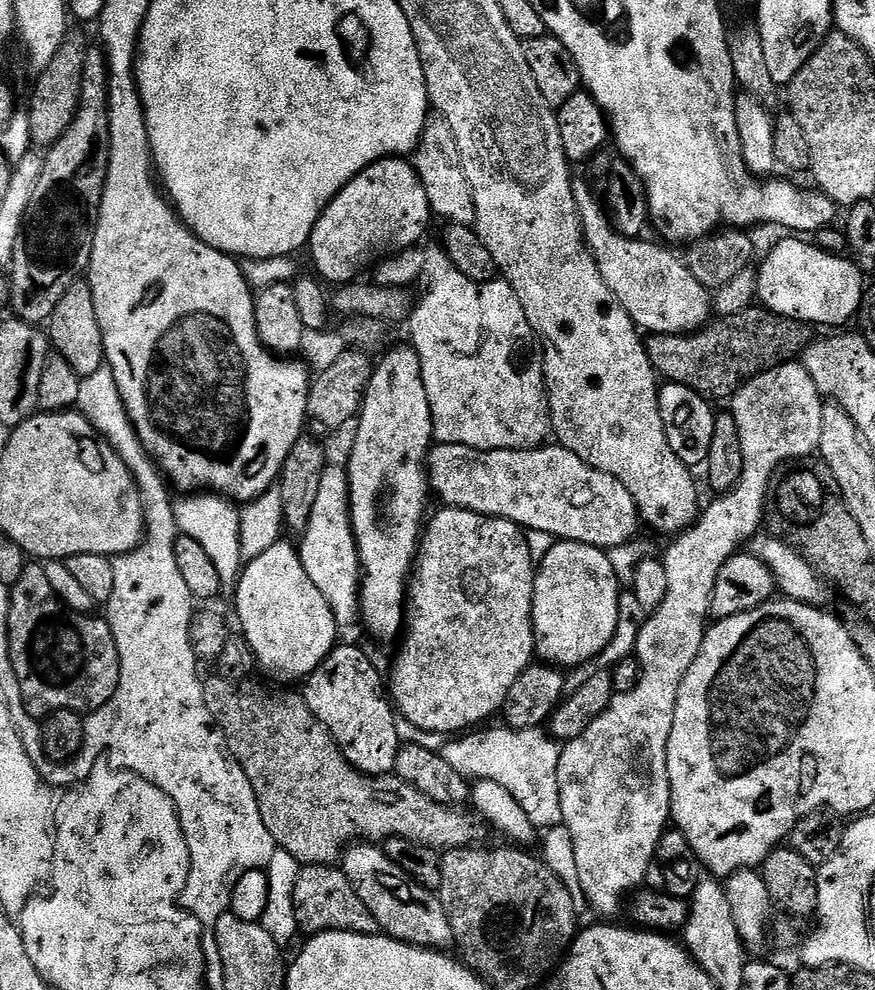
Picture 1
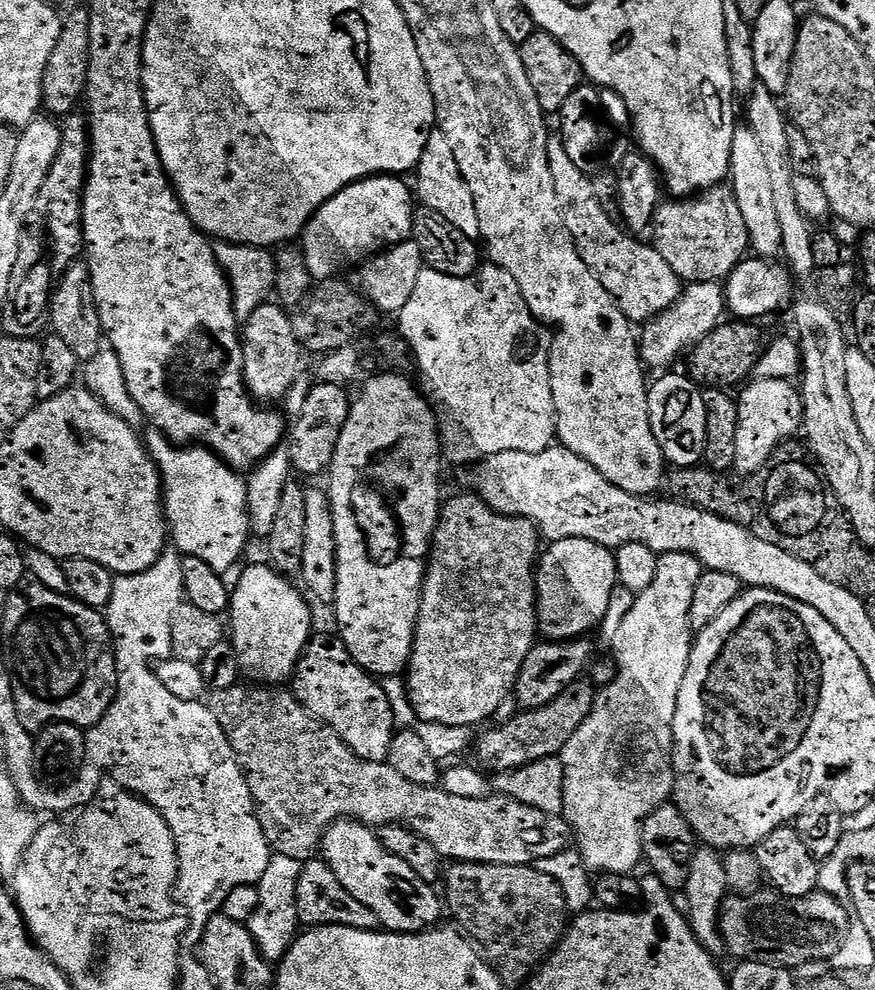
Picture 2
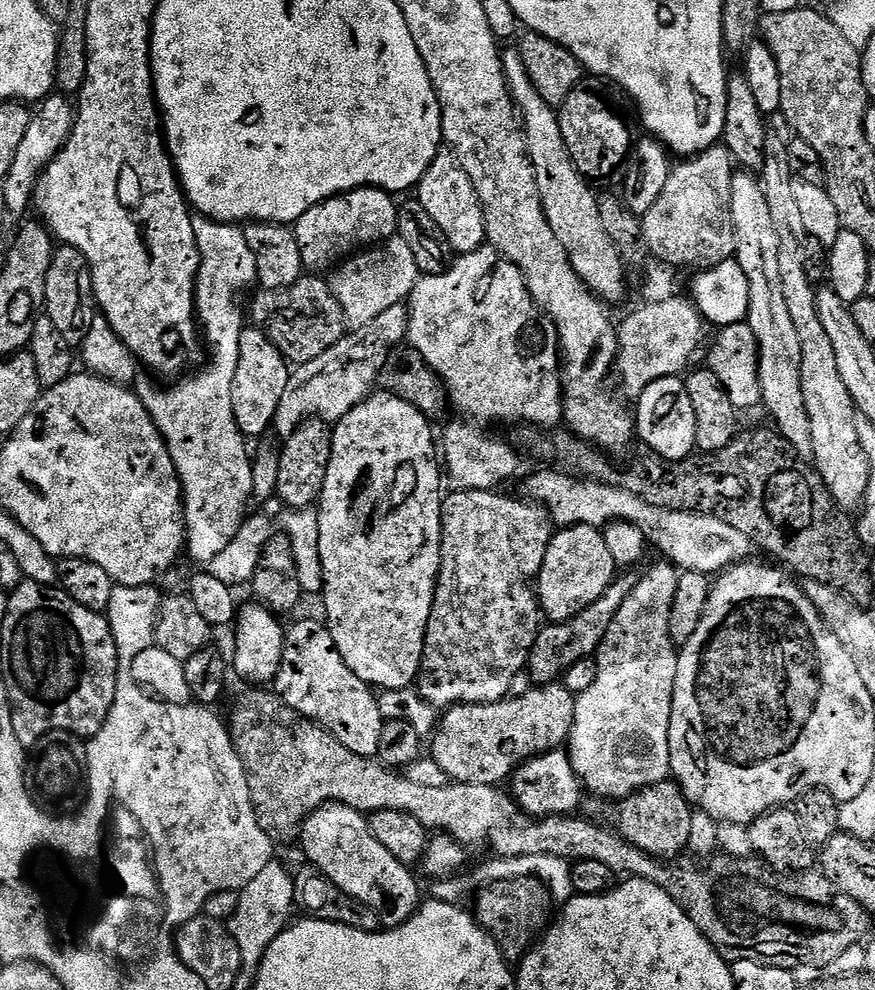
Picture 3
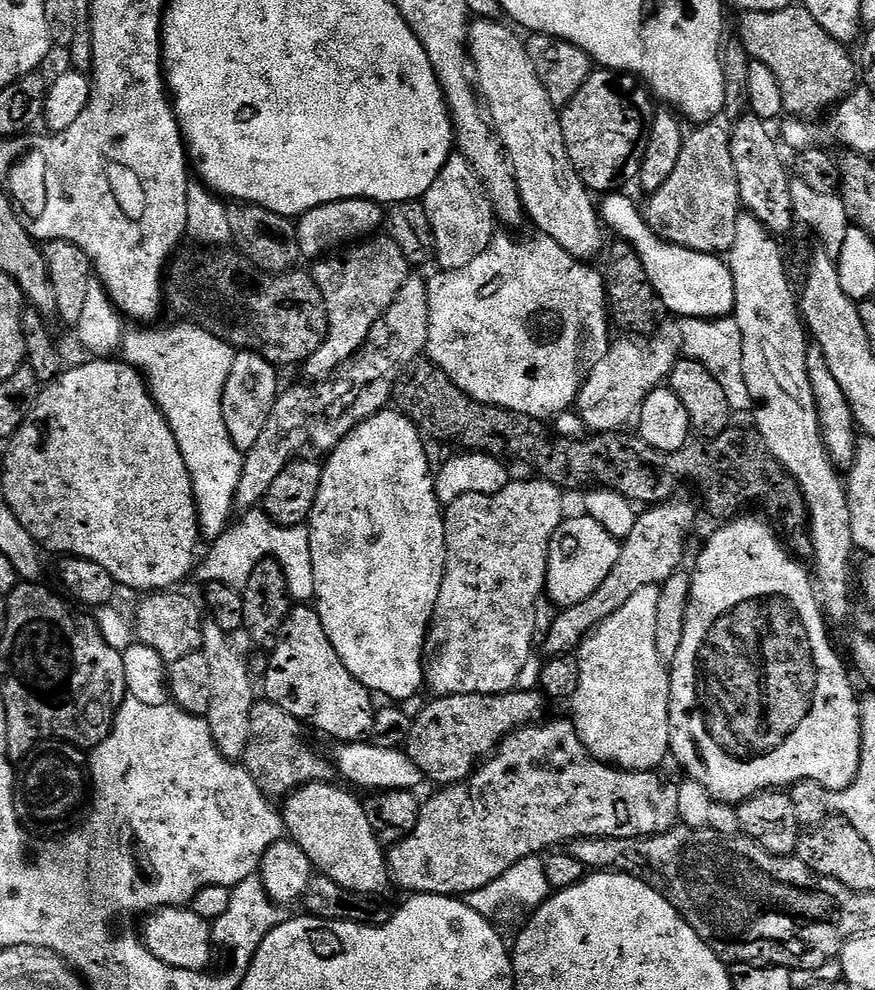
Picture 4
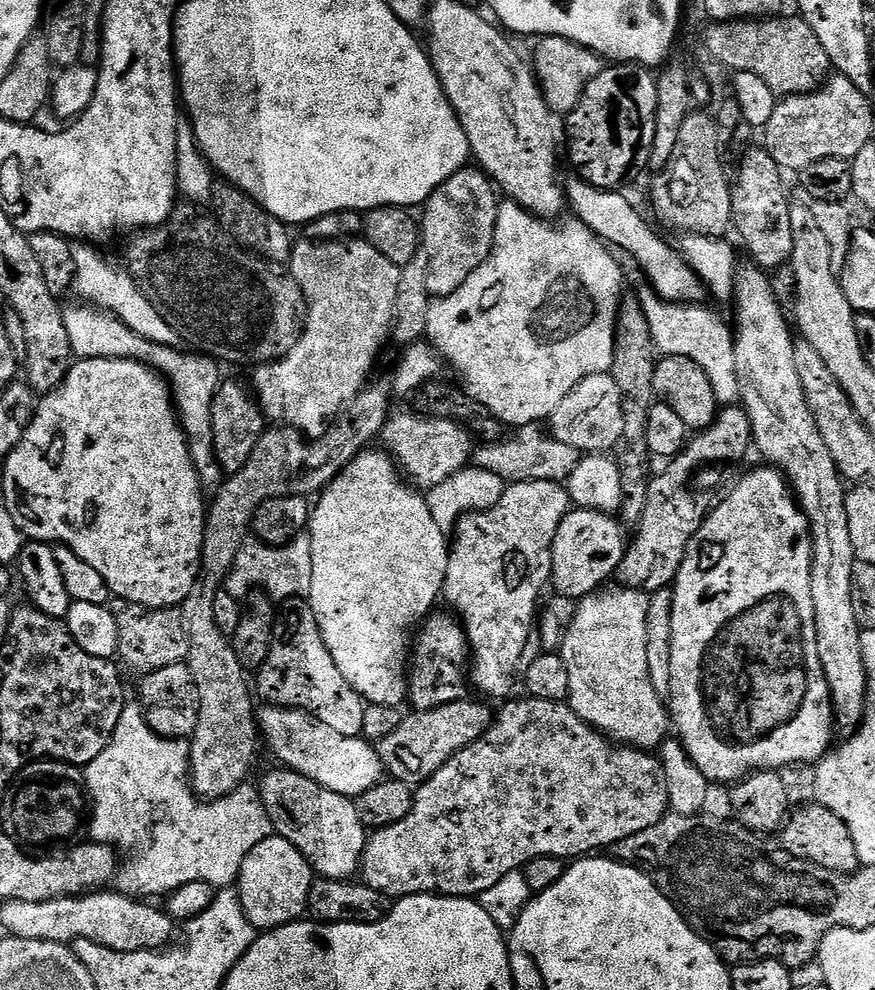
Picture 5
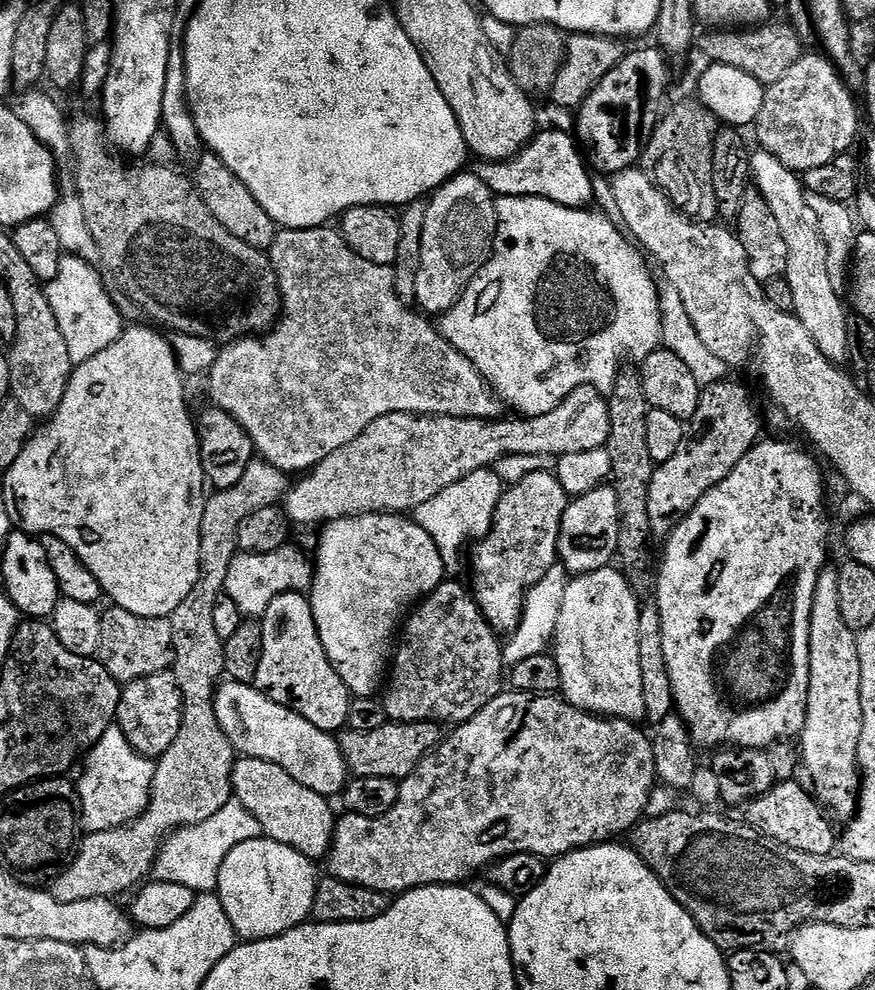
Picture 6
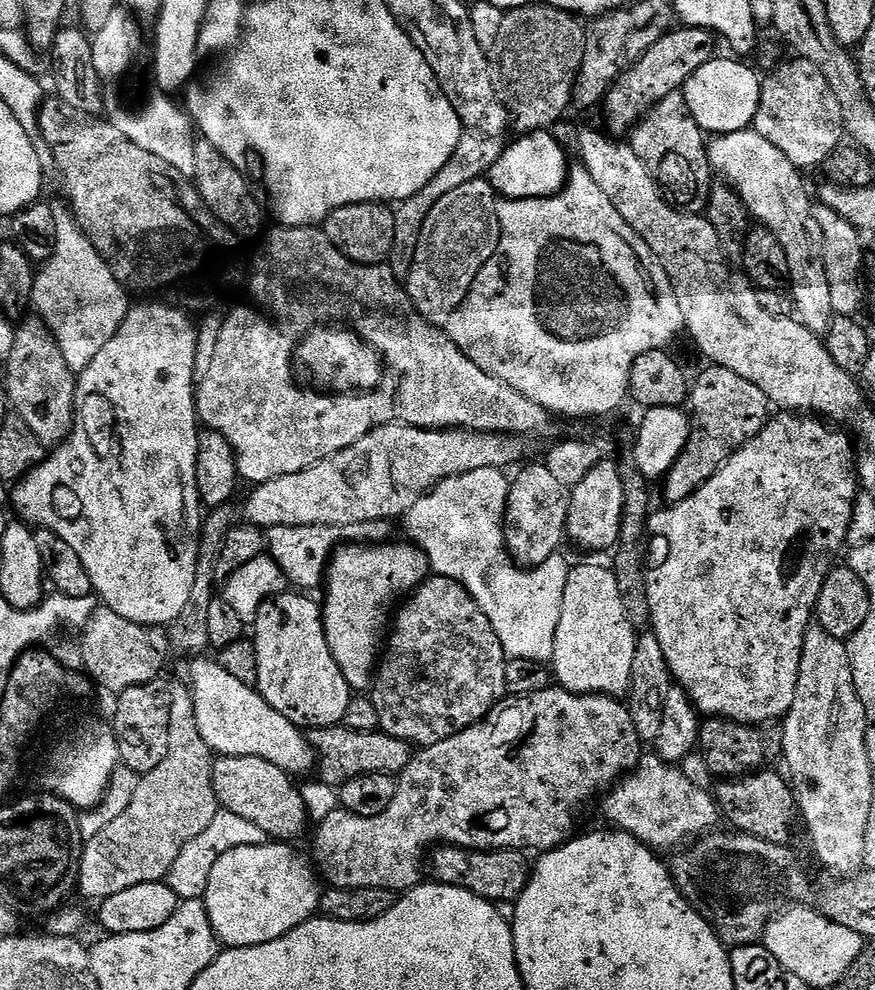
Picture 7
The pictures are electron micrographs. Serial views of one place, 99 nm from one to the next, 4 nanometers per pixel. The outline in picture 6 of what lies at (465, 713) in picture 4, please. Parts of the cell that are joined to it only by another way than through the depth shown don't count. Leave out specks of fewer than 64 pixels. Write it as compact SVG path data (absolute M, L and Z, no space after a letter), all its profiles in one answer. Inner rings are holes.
M389 722L382 726L382 730L370 730L370 734L344 730L339 733L338 739L340 752L353 777L373 776L399 782L407 778L420 765L422 758L429 756L440 745L442 728L441 725L430 722L413 724Z

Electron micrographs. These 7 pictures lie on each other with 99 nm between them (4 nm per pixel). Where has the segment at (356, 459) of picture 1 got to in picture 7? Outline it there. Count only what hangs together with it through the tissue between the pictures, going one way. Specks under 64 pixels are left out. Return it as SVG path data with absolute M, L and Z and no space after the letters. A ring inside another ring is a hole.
M411 542L396 544L345 544L336 549L326 573L328 593L322 599L326 642L353 693L371 689L382 655L382 645L390 628L392 603L416 591L430 575L428 559Z

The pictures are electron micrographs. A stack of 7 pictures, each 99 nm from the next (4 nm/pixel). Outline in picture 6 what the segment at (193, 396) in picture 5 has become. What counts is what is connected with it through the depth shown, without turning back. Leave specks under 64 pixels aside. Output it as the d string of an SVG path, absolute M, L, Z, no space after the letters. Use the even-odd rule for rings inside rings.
M65 255L60 263L58 278L47 281L46 291L50 307L54 309L54 318L58 318L58 327L62 329L62 338L66 338L66 346L70 346L70 358L73 365L94 358L94 354L102 354L106 346L110 346L124 333L125 317L112 301L106 285L100 281L97 269L80 257Z

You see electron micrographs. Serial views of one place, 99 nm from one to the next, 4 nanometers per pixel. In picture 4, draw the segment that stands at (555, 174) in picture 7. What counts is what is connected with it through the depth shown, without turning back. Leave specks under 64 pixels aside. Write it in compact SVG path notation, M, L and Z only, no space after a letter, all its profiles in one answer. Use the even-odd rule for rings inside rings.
M607 193L598 211L601 223L616 234L617 239L629 243L635 250L659 303L678 315L678 318L706 320L731 317L736 311L734 302L734 278L727 263L711 252L687 250L674 243L666 243L654 234L647 217L627 193Z

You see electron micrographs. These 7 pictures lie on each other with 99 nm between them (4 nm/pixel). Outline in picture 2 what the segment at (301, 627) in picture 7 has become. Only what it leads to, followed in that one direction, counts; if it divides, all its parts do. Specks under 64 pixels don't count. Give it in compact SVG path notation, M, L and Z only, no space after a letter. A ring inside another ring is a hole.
M313 635L296 663L290 691L311 716L330 725L361 760L387 761L390 742L398 728L392 717L390 702L383 693L380 680L354 662L339 635Z

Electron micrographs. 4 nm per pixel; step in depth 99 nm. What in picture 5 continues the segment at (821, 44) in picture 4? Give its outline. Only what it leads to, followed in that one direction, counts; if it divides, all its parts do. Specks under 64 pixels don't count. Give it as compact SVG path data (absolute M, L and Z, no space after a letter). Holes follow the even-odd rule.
M784 15L709 23L704 32L704 48L722 67L732 68L733 73L758 74L778 98L812 92L828 80L831 60L817 35L799 15Z

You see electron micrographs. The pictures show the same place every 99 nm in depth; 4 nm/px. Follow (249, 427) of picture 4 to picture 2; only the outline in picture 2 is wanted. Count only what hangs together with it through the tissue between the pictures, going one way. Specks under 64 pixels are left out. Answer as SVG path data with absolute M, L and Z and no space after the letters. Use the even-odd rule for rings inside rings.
M265 302L244 322L242 328L244 385L249 395L260 402L283 399L299 377L302 346L296 337L293 319L285 312L281 305Z

